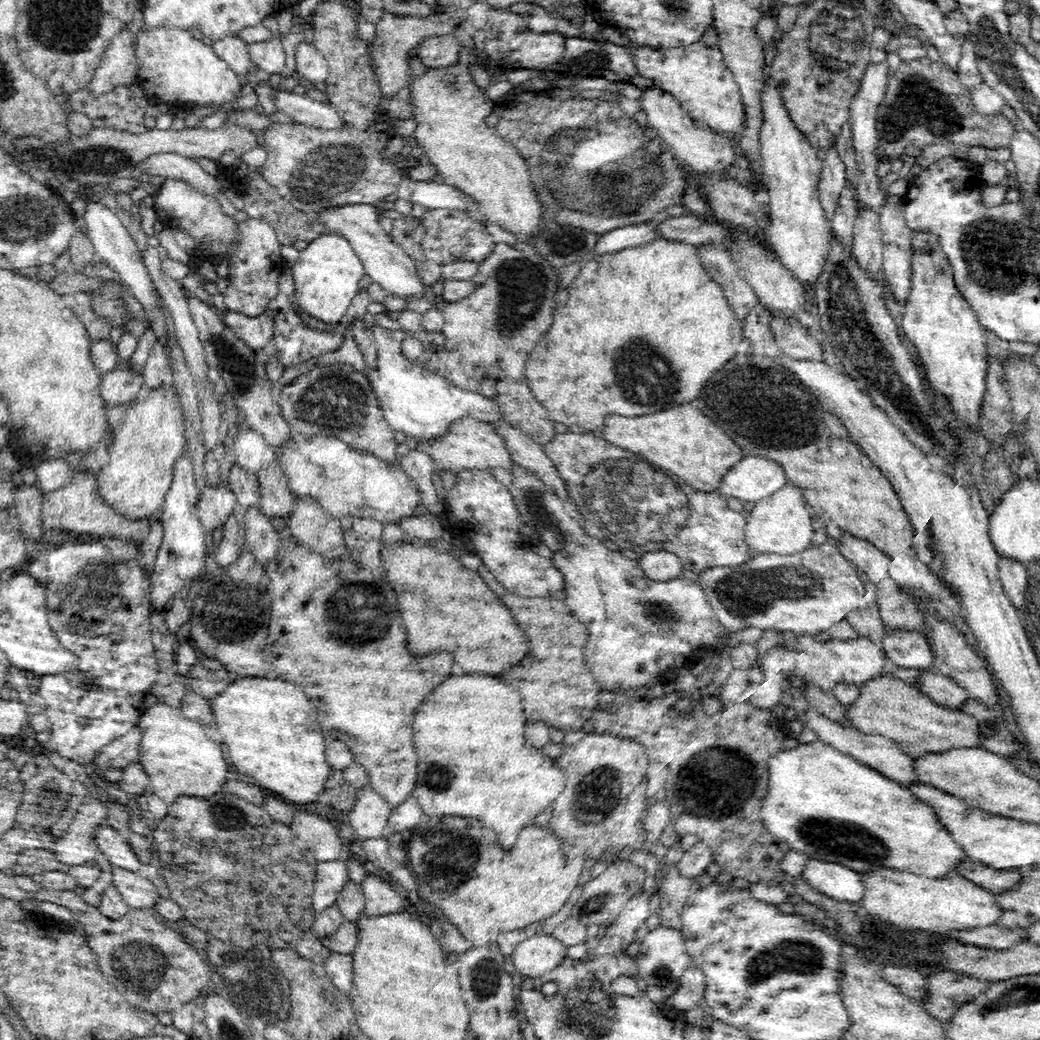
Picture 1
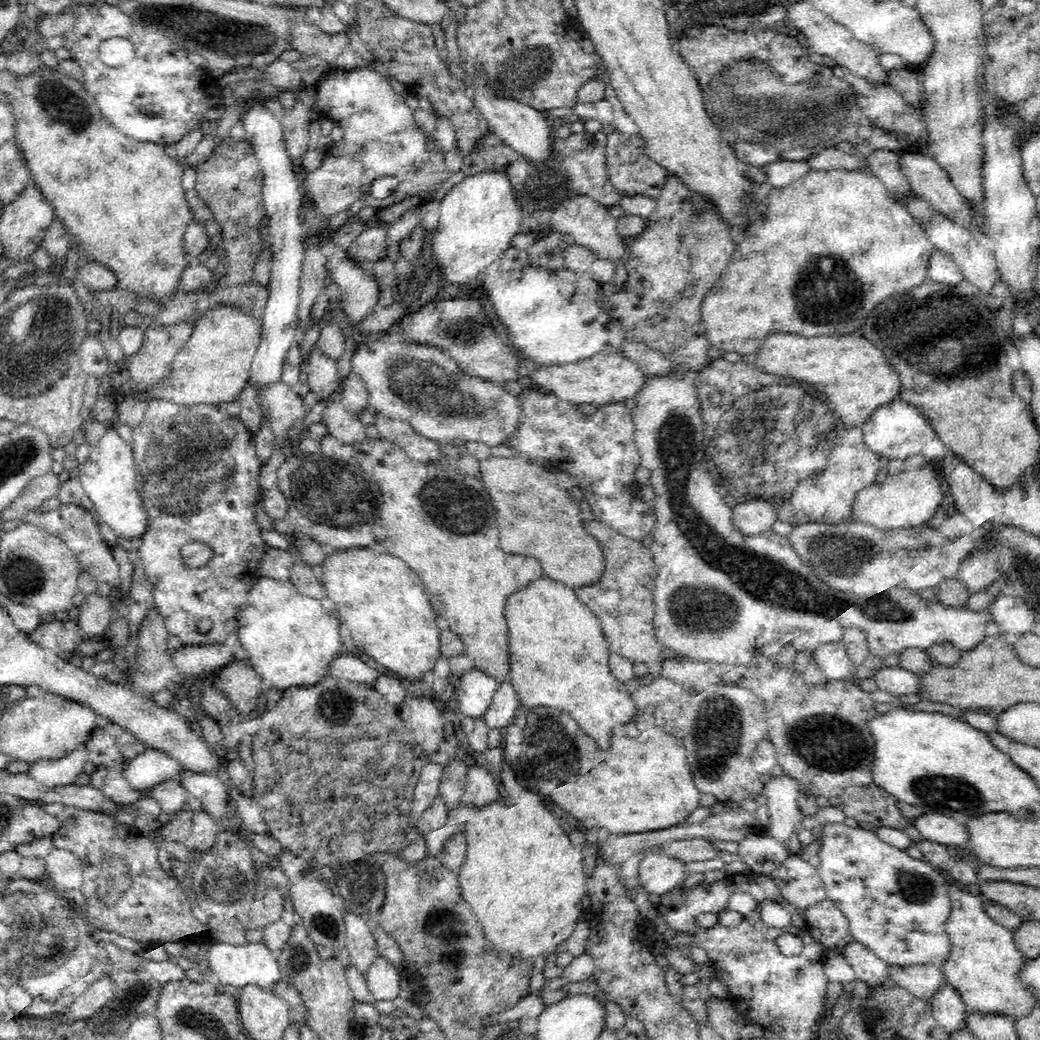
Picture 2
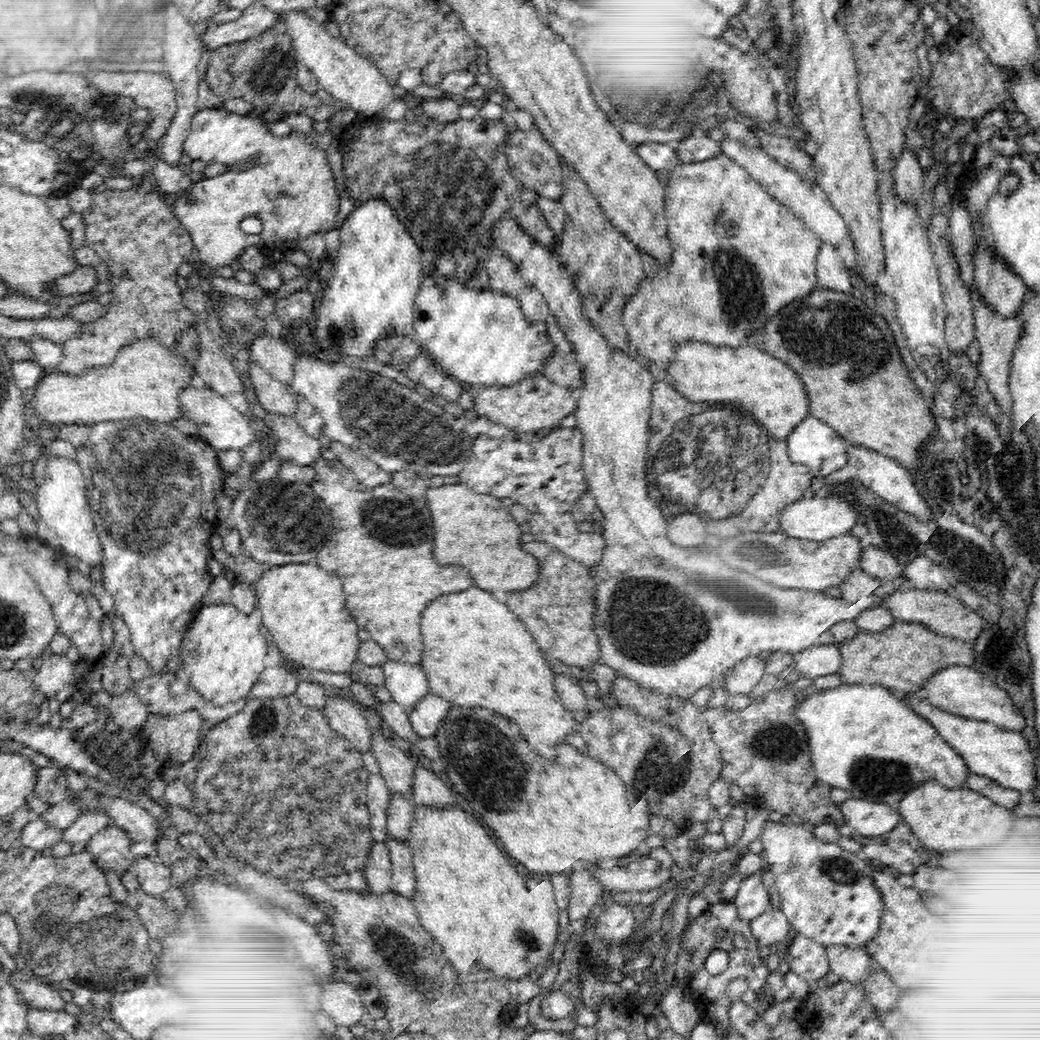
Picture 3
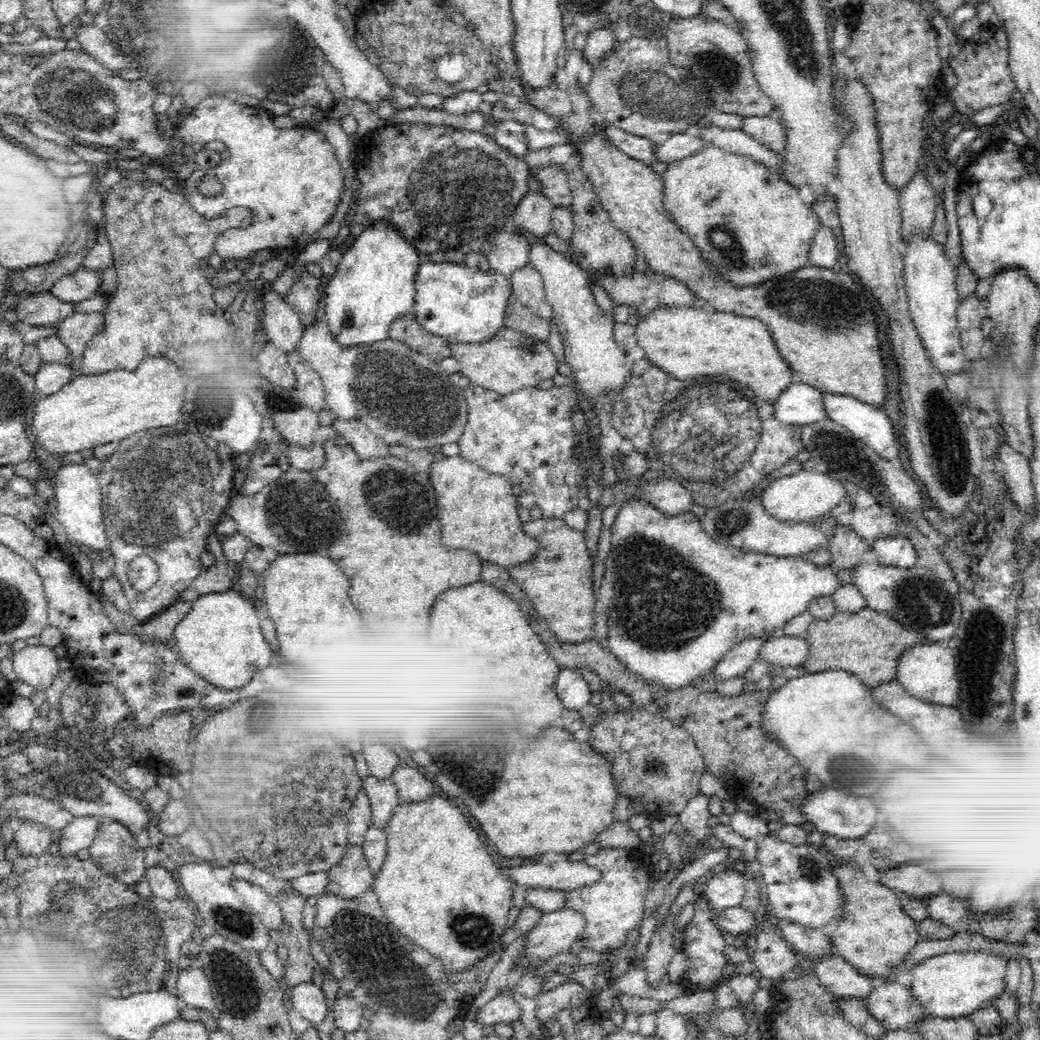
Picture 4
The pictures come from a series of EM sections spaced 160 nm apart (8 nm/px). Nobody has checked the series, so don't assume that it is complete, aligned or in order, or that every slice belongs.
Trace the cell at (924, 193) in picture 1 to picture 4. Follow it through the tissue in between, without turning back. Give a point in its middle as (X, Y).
(1027, 228)

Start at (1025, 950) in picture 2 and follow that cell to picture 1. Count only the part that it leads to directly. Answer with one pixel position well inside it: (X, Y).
(948, 990)

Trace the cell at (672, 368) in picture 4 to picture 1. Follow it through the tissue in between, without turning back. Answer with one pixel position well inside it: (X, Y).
(685, 444)

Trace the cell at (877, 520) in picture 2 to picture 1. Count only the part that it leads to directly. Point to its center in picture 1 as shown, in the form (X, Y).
(781, 525)

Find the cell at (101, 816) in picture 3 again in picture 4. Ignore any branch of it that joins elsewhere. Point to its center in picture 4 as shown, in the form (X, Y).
(80, 833)

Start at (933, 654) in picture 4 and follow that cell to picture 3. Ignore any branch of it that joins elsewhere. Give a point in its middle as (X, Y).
(964, 691)

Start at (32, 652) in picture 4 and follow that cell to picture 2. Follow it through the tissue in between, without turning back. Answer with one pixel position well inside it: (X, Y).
(94, 615)

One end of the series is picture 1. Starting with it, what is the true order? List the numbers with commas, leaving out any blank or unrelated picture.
1, 2, 3, 4

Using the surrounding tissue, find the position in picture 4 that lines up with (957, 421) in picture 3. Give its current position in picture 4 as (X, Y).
(962, 389)

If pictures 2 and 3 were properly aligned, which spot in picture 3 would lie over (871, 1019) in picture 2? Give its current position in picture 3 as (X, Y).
(830, 1028)

